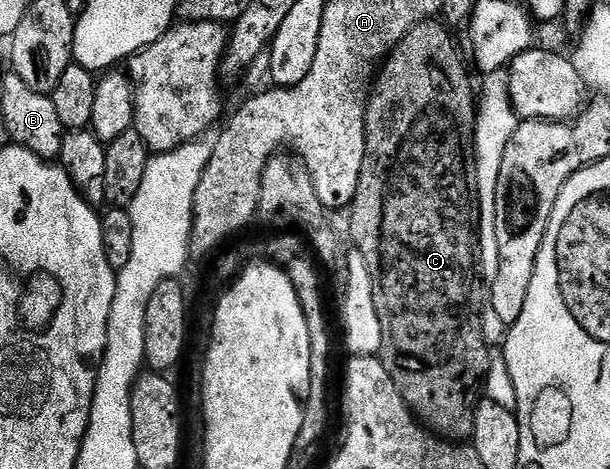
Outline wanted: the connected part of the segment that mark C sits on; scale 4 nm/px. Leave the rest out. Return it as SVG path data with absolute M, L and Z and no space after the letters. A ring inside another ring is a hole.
M437 18L425 19L406 34L404 41L400 41L400 45L396 45L381 64L366 103L366 156L360 169L360 181L356 185L356 197L350 202L348 214L353 246L364 257L364 261L368 261L370 276L374 279L376 313L379 314L380 328L383 329L380 358L388 377L392 377L396 389L411 411L433 434L446 441L466 441L474 434L474 408L480 402L480 392L490 368L492 347L486 344L489 343L488 336L482 330L481 315L488 303L484 263L494 259L494 242L487 212L485 215L482 211L477 173L474 171L474 122L478 120L476 83L470 80L449 30L451 28Z

